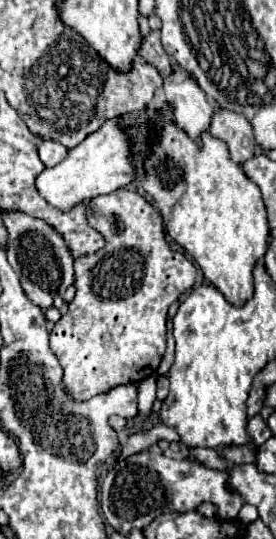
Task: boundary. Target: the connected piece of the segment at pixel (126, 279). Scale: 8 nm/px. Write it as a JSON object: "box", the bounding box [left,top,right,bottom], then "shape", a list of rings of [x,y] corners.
{"box":[50,188,196,402],"shape":[[[118,188],[108,196],[98,196],[90,200],[86,218],[90,226],[106,238],[106,246],[74,260],[76,298],[68,304],[68,314],[64,314],[50,332],[52,352],[64,368],[64,386],[78,402],[122,384],[142,382],[158,370],[166,352],[168,308],[196,282],[196,266],[184,254],[168,246],[160,214],[138,192]]]}

